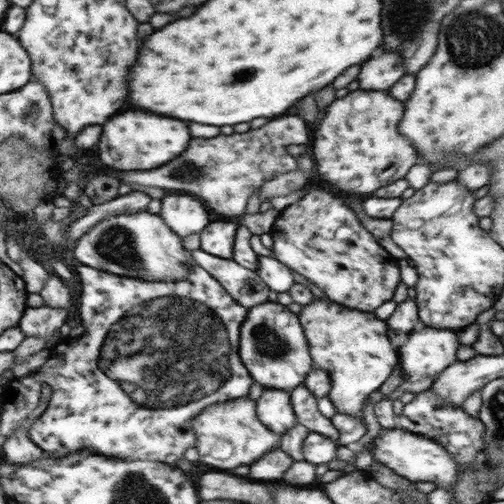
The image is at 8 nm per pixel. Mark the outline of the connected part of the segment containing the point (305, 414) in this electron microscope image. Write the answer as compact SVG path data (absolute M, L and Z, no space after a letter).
M305 384L291 392L291 402L297 413L298 422L310 432L325 435L341 445L341 432L332 424L332 419L327 418L318 407L318 398Z

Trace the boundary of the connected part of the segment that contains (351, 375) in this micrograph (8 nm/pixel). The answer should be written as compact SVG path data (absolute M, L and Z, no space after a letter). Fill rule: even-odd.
M327 295L302 306L299 319L310 340L315 365L331 375L333 388L328 397L341 414L361 418L363 402L385 382L397 364L397 352L389 344L385 322L375 317L374 313L357 311L332 302Z

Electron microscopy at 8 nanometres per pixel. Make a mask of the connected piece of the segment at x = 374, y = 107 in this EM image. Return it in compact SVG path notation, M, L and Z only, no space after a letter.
M353 90L351 94L347 94L345 98L339 98L331 104L325 120L321 122L317 134L315 134L315 142L313 142L313 156L317 162L317 170L321 174L321 178L337 188L341 188L343 192L349 194L369 194L381 186L387 186L393 180L399 180L405 176L405 172L415 166L415 164L423 164L423 160L415 154L413 146L401 138L397 134L397 122L401 118L403 112L403 104L393 100L391 96L387 96L385 92L375 92L375 90Z

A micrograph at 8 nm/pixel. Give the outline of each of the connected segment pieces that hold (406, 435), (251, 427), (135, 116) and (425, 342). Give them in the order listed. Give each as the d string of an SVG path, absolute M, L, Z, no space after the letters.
M398 428L385 429L385 434L375 437L372 443L372 460L391 469L397 476L406 478L411 484L416 482L433 482L434 484L455 483L458 474L458 461L441 444Z
M248 396L205 408L193 419L192 428L199 436L197 448L201 452L201 460L221 470L253 464L282 444L282 437L263 424L258 415L258 404Z
M145 110L117 114L103 126L103 130L103 138L96 148L101 148L103 162L117 170L153 170L165 166L167 162L179 158L193 138L189 124Z
M423 327L421 330L411 330L398 342L399 363L404 379L414 381L425 376L433 376L441 372L455 360L453 350L457 350L457 329Z

